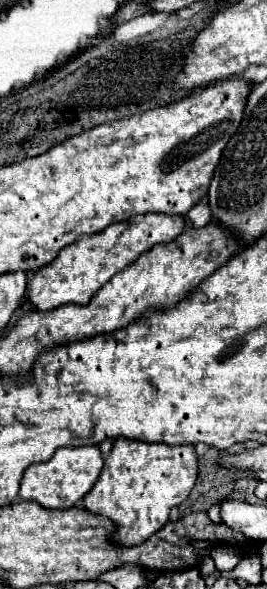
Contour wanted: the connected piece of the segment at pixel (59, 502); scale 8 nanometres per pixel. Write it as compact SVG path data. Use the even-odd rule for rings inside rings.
M97 445L59 449L49 461L27 467L21 479L19 497L37 501L45 509L71 509L91 491L101 469L103 469L103 459Z

